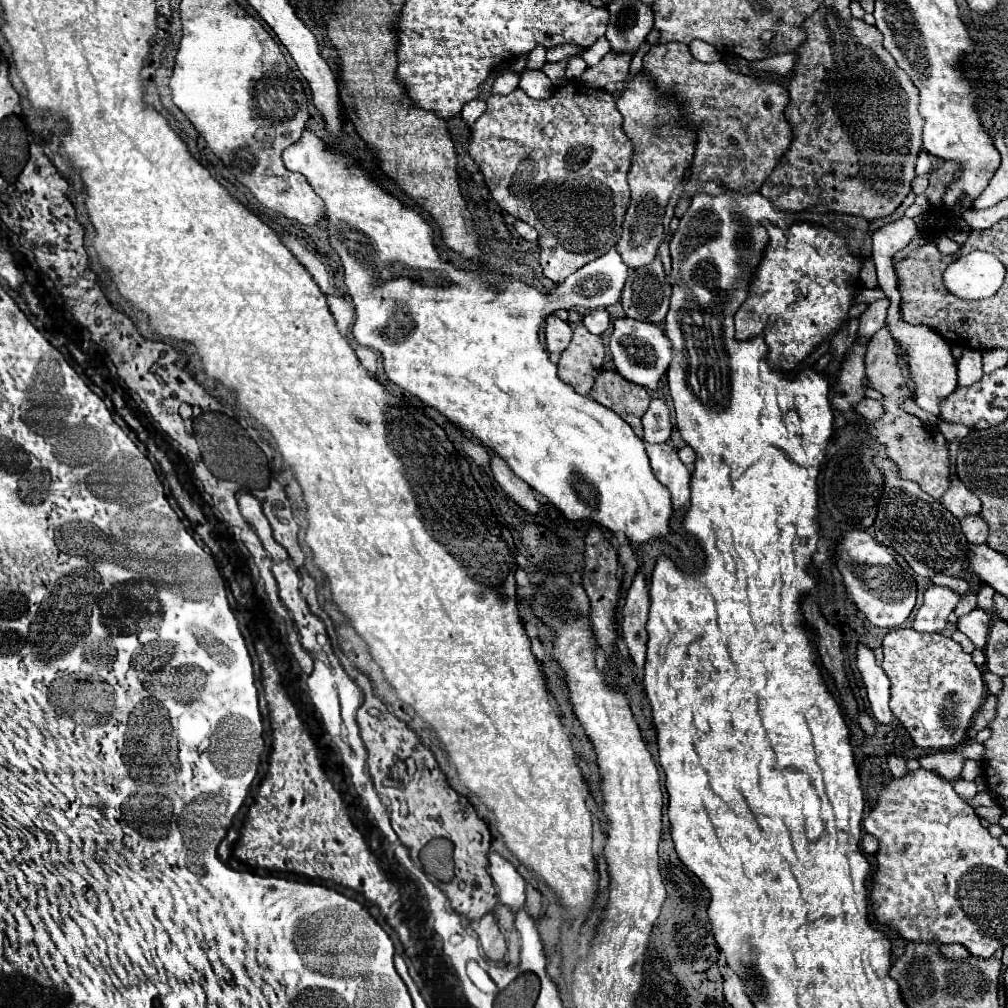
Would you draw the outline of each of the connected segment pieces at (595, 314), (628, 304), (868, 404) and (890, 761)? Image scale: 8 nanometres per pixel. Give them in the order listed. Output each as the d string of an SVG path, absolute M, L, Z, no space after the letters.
M595 309L589 315L583 317L583 325L593 333L593 335L603 335L609 327L609 313L605 309Z
M655 257L645 267L633 269L627 277L621 305L627 317L649 323L663 323L669 311L671 287L667 283L661 259Z
M861 399L855 405L855 413L859 413L865 419L873 419L875 421L875 417L881 417L883 415L883 407L875 399Z
M889 755L889 757L887 757L887 765L889 765L893 777L903 777L903 775L907 773L905 759L901 759L901 757L897 757L897 755Z

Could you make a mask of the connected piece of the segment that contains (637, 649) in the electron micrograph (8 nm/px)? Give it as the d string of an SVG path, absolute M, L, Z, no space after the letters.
M637 575L631 589L627 591L625 605L621 609L621 631L623 639L629 647L629 655L637 663L639 679L643 677L643 663L645 663L645 647L647 647L647 613L649 613L649 591L643 575Z

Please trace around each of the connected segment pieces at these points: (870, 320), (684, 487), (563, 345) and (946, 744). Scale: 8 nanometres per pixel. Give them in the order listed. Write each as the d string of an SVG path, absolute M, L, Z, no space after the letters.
M887 299L875 301L867 307L867 311L861 315L859 319L859 329L857 329L857 339L859 341L871 341L871 337L885 325L885 317L887 317Z
M645 443L647 457L651 461L655 477L671 491L671 501L675 503L675 509L681 509L689 505L691 491L689 491L689 471L677 457L677 451L671 449L667 443L651 445Z
M549 315L545 321L545 339L549 353L563 353L571 341L573 327L567 321L561 321L555 315Z
M893 629L883 637L883 671L891 681L889 707L921 749L951 749L965 739L973 713L985 701L981 671L955 641L941 633Z

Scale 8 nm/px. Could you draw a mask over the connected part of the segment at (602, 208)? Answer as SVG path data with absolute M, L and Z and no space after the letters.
M569 81L565 87L555 89L551 99L547 99L547 101L531 101L531 97L527 97L521 89L517 89L515 93L511 93L507 97L493 97L491 95L487 99L487 111L475 121L475 125L471 129L473 137L471 137L471 143L469 143L469 155L479 165L479 171L483 173L483 181L485 181L489 193L493 195L493 199L499 203L501 209L505 209L513 217L533 225L539 231L537 241L539 241L539 251L541 251L539 259L541 259L543 275L557 285L563 283L571 273L575 273L583 265L601 257L603 253L607 253L607 249L617 245L617 241L621 237L621 223L623 223L623 215L625 215L627 205L629 205L627 173L631 169L629 163L631 163L631 153L633 153L633 145L631 145L629 137L625 137L625 133L621 131L621 121L623 121L621 113L615 109L615 97L611 93L607 93L603 89L585 87L581 81Z

